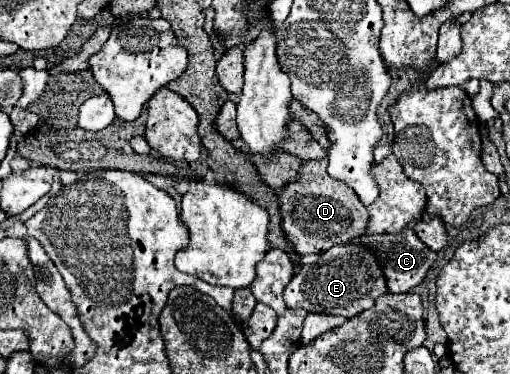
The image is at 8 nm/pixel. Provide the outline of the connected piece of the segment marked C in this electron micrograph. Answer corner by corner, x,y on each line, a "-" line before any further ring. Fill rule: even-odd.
404,229
400,233
394,233
394,235
374,235
374,237
362,237
362,241
366,245
372,245
374,251
378,253
378,259
382,263
382,269
384,269
384,275
386,275
386,281
388,281
388,291
390,293
406,293
410,289
414,289
416,285
420,285
430,267
434,265
436,261
436,253
426,247
412,229

